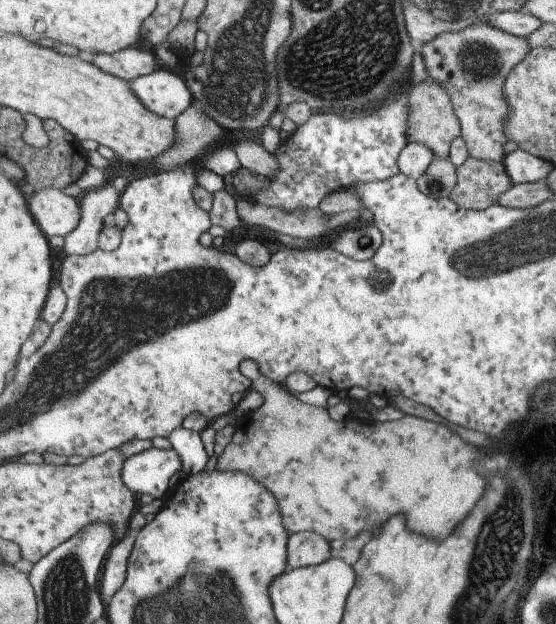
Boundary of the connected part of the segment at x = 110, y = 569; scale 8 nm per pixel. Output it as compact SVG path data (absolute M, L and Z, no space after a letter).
M129 529L123 540L116 543L111 549L111 554L108 554L107 564L103 571L103 598L106 602L115 596L118 590L125 585L128 575L128 565L131 553L137 540L138 532Z

